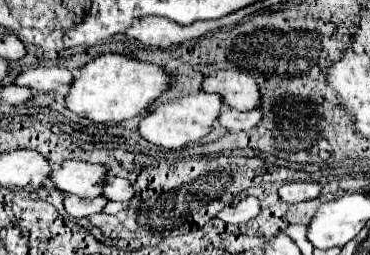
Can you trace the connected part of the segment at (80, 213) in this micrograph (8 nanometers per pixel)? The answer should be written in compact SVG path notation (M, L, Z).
M67 196L65 198L65 208L71 216L75 218L85 218L85 216L91 216L91 214L97 214L105 208L109 200L105 196L99 196L95 200L83 200L79 196Z

